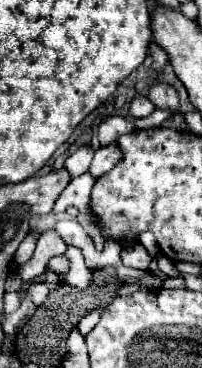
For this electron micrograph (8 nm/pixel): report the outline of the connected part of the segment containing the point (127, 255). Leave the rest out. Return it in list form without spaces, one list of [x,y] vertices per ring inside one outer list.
[[[136,244],[136,246],[128,248],[128,250],[122,250],[122,262],[124,262],[126,266],[130,266],[130,268],[148,270],[148,266],[150,266],[152,260],[154,260],[154,258],[144,250],[142,244]]]

